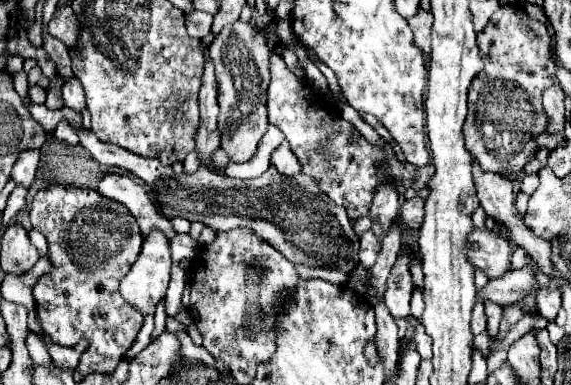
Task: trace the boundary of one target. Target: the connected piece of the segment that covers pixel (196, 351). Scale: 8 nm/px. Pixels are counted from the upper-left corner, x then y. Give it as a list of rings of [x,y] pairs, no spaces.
[[[177,331],[177,337],[181,341],[181,353],[183,353],[183,357],[187,357],[187,359],[199,359],[199,361],[203,361],[209,367],[215,367],[217,365],[217,359],[211,357],[209,353],[205,353],[203,345],[195,345],[187,333]]]

